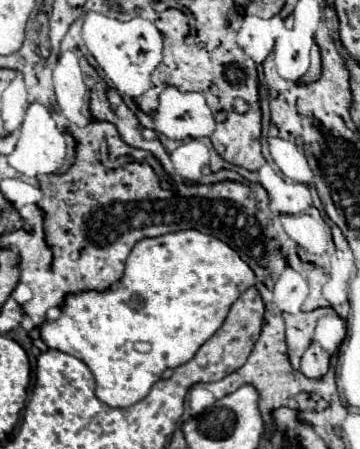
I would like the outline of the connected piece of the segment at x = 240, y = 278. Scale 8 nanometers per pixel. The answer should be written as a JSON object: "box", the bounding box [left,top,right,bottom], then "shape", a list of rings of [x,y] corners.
{"box":[40,230,256,408],"shape":[[[180,230],[180,232],[158,236],[158,238],[144,238],[132,248],[132,252],[128,256],[128,262],[126,262],[126,270],[124,270],[124,282],[120,282],[118,288],[108,288],[104,292],[80,292],[80,294],[68,296],[64,306],[62,306],[62,316],[58,320],[46,320],[40,328],[40,334],[42,334],[42,340],[46,342],[48,348],[76,356],[78,360],[82,360],[92,370],[92,374],[96,378],[96,384],[98,384],[96,386],[96,396],[104,404],[108,404],[112,408],[128,408],[128,406],[140,402],[142,398],[146,398],[152,384],[160,380],[160,376],[166,368],[178,368],[180,364],[186,364],[196,354],[196,350],[222,326],[222,322],[226,320],[228,310],[236,302],[236,298],[254,284],[256,284],[256,276],[250,270],[250,266],[228,244],[224,244],[222,240],[218,240],[214,236],[202,234],[198,230]]]}

